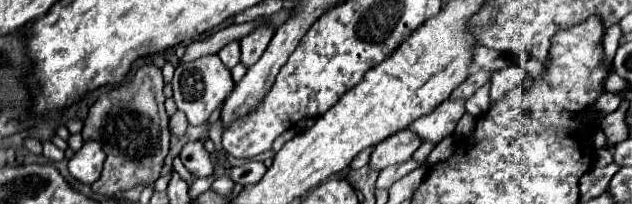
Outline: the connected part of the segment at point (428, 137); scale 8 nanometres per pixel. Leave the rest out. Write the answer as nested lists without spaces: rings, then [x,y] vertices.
[[[463,99],[443,101],[431,115],[419,117],[415,123],[411,123],[411,131],[415,131],[423,141],[439,143],[443,137],[453,135],[457,121],[465,113],[463,103]]]

